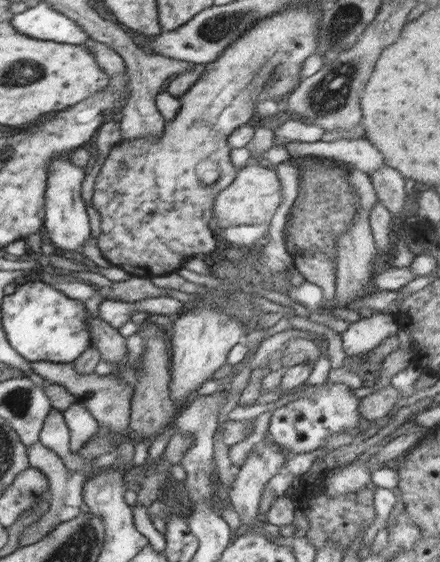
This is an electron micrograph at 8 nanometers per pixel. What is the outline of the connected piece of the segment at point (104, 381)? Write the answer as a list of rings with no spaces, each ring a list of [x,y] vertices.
[[[40,361],[34,364],[34,367],[40,377],[49,383],[60,384],[74,395],[76,403],[86,406],[99,425],[108,428],[115,435],[115,439],[118,437],[122,440],[129,435],[133,387],[126,380],[119,378],[118,374],[112,373],[105,376],[96,375],[96,372],[81,374],[75,370],[73,363],[56,364]]]

